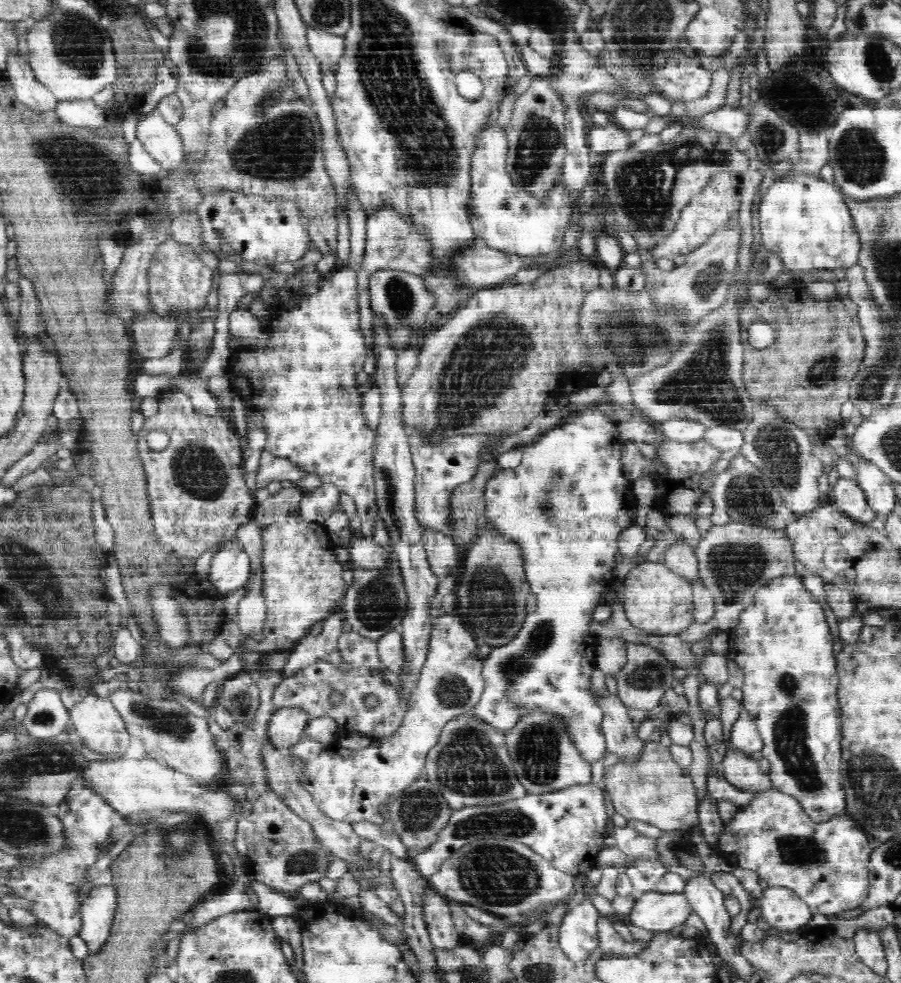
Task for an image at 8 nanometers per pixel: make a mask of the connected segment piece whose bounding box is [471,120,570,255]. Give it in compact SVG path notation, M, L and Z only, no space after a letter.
M493 120L492 126L486 127L486 130L481 134L478 148L474 152L474 162L472 162L474 186L471 192L471 222L475 228L476 236L479 236L488 246L498 250L517 252L518 254L550 255L562 246L562 237L570 219L570 209L566 207L566 199L562 195L562 185L555 186L551 190L551 195L541 203L536 199L532 199L528 193L514 187L512 179L510 179L504 168L506 156L506 135L504 135L503 129L494 126Z

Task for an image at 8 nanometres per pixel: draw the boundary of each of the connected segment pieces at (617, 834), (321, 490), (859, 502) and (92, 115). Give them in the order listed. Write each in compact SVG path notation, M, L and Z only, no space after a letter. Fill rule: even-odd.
M610 824L609 830L614 830L615 845L631 860L640 858L657 858L656 839L640 834L636 829Z
M323 483L319 488L304 492L297 514L302 520L323 524L334 514L334 508L340 506L341 493L334 484Z
M839 477L832 489L832 498L834 498L834 506L856 522L866 524L876 518L856 478Z
M68 98L58 100L55 106L57 118L72 126L102 126L104 110L92 98Z

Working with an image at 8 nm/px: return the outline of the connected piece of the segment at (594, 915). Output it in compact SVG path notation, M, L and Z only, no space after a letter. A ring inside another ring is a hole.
M591 882L584 886L584 898L561 921L559 943L566 956L574 962L586 960L599 945L598 917L601 915L593 903L597 887Z

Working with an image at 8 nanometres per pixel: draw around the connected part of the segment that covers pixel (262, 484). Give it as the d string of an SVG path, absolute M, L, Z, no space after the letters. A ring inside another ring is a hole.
M266 449L261 452L260 464L255 476L258 489L267 488L268 484L274 480L280 483L283 480L291 480L295 483L302 477L304 472L285 458L276 456Z

